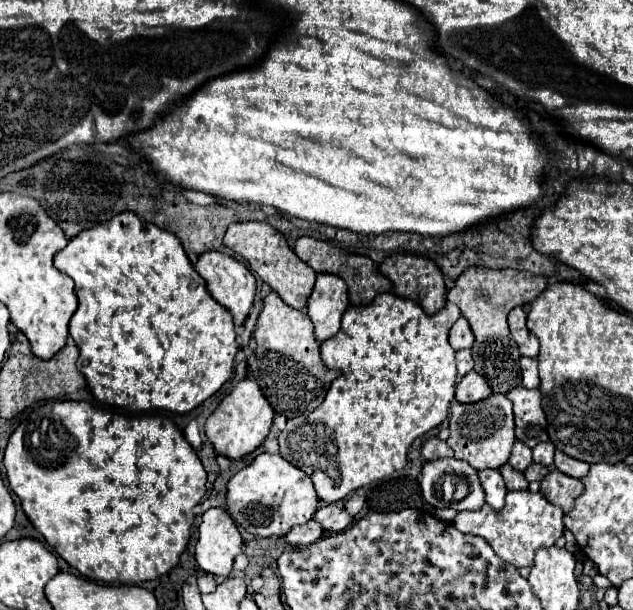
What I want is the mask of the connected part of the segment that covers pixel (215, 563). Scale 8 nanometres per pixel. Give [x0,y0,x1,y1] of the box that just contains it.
[196,509,242,577]

